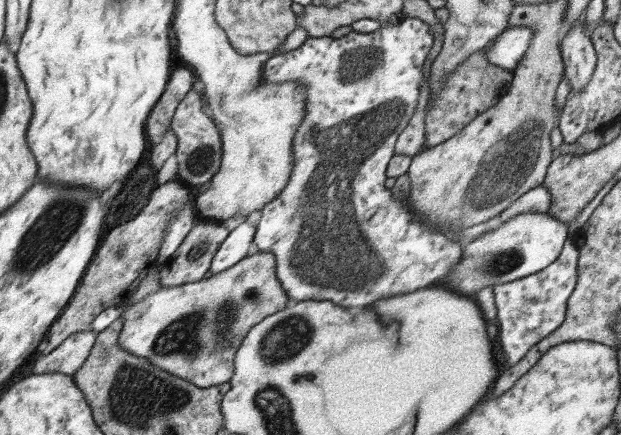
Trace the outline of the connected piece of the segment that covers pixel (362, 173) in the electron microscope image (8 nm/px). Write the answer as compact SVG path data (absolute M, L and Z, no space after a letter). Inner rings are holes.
M405 17L397 26L391 25L391 27L385 27L374 33L356 33L351 31L349 34L344 35L341 38L328 37L308 37L308 39L297 49L286 52L284 54L278 54L271 57L262 69L263 76L261 76L261 83L273 83L273 84L285 84L287 81L295 81L295 83L301 83L303 85L305 95L305 116L295 132L295 138L293 143L297 145L297 141L301 137L305 137L307 133L313 133L313 129L317 131L325 131L325 129L331 129L333 125L339 125L343 123L343 133L313 133L313 135L325 135L325 143L321 145L321 157L323 161L319 163L319 167L315 169L311 179L289 179L287 185L281 190L281 193L277 197L269 200L269 203L263 206L263 209L257 213L256 231L253 241L257 245L257 249L261 251L273 252L277 267L275 274L277 274L277 280L281 282L281 286L285 288L289 299L295 301L332 301L336 305L342 308L349 309L363 309L371 306L374 301L379 300L381 297L395 297L396 295L405 295L405 293L416 292L417 289L423 289L427 286L431 286L437 281L443 279L451 270L453 266L459 263L461 260L461 254L463 254L463 247L461 244L451 241L449 237L446 237L446 233L437 230L435 225L431 223L425 223L421 221L419 213L415 213L411 209L411 205L407 201L395 201L393 197L393 191L385 187L385 180L387 179L386 168L391 162L391 158L394 156L395 144L399 134L407 127L413 112L417 110L418 101L420 98L420 89L425 85L427 81L427 74L429 69L429 63L433 58L430 57L434 45L434 33L431 31L426 23L417 18ZM351 173L357 173L357 177L349 177ZM283 235L299 235L299 241L295 241L295 245L283 245Z

